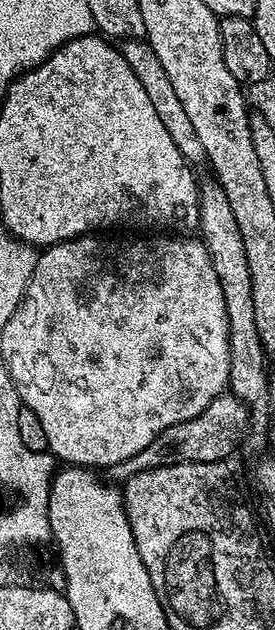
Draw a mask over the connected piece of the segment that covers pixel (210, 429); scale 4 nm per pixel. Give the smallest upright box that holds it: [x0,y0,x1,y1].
[111,395,250,482]

